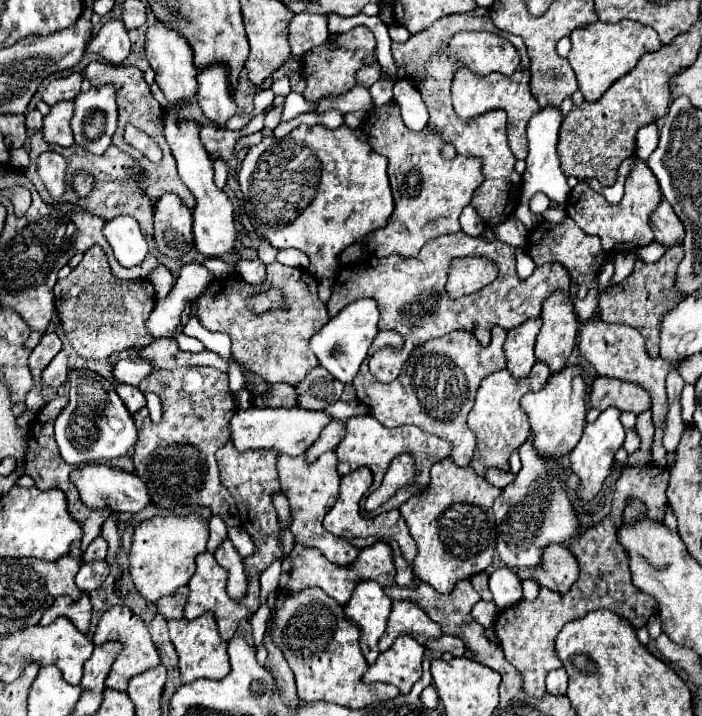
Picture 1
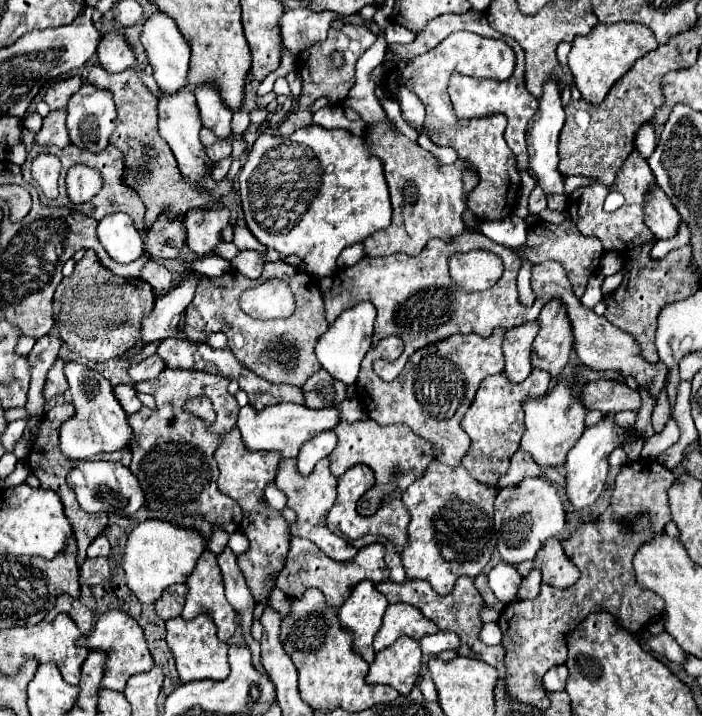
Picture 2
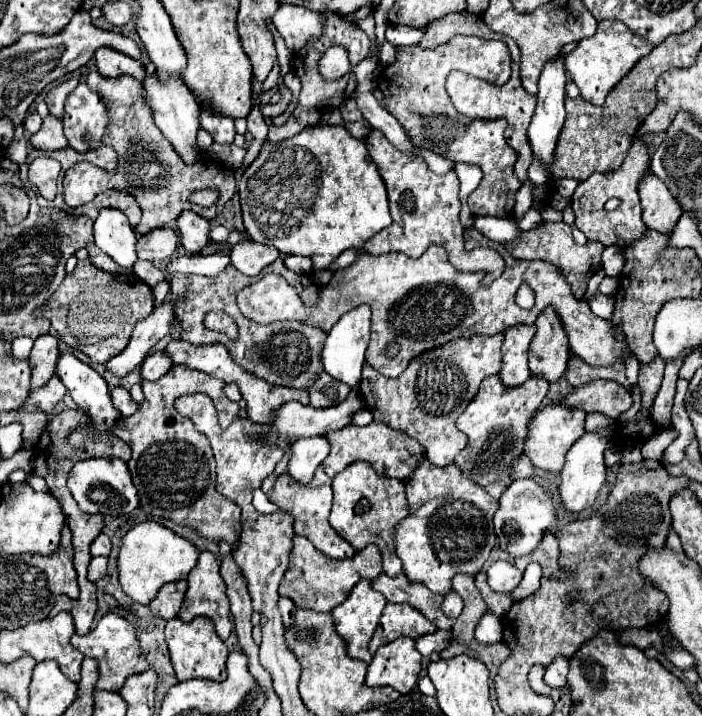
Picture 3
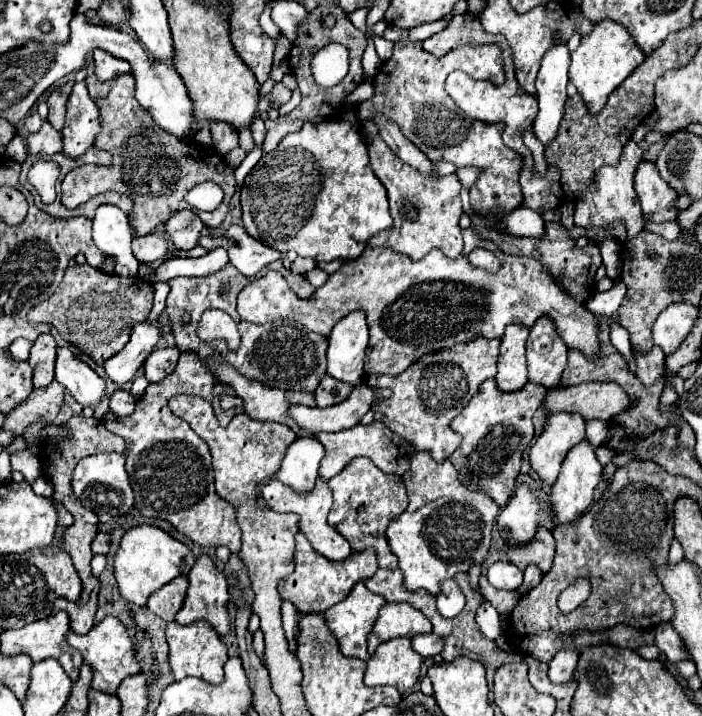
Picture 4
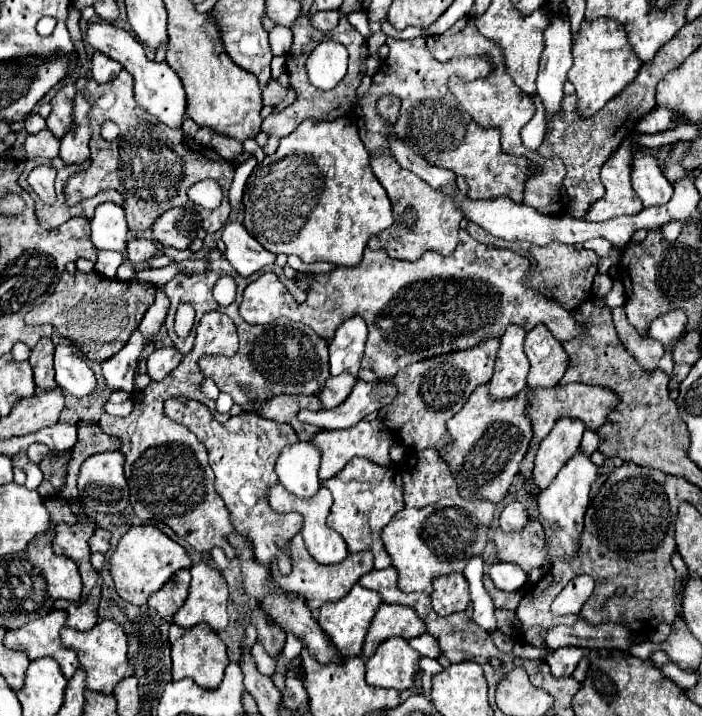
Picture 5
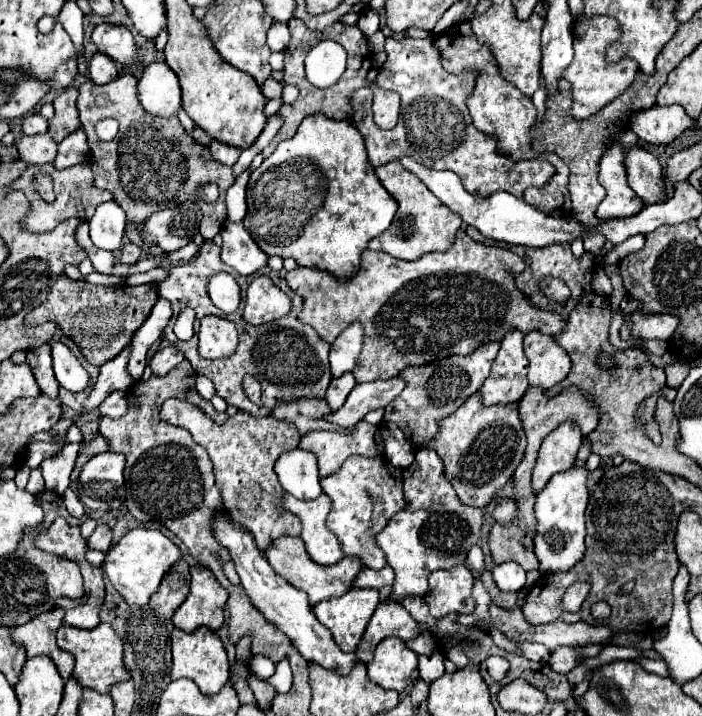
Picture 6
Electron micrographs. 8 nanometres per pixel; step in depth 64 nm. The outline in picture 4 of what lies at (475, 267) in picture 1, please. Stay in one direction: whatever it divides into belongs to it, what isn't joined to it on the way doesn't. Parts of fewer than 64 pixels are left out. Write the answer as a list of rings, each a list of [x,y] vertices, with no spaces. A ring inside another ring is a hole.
[[[372,136],[368,142],[368,154],[370,154],[370,166],[374,174],[380,178],[380,182],[388,190],[390,200],[390,214],[394,218],[394,224],[376,236],[368,240],[368,246],[378,248],[386,246],[390,250],[402,252],[412,260],[422,258],[433,248],[440,248],[446,252],[448,258],[458,258],[464,250],[462,234],[460,234],[460,214],[462,214],[462,200],[460,190],[462,184],[458,182],[456,174],[450,176],[424,176],[416,168],[410,168],[404,164],[390,148],[380,140],[380,136]],[[478,248],[478,250],[472,250],[468,254],[468,262],[476,268],[483,268],[488,272],[498,272],[500,268],[500,260],[496,258],[496,254],[492,254],[490,250],[484,250],[484,248]]]

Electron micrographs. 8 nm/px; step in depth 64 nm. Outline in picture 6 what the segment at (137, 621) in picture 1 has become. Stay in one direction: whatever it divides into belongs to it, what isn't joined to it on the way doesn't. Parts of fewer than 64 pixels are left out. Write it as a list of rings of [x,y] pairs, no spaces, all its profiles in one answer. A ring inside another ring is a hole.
[[[104,622],[98,624],[92,630],[80,630],[80,628],[72,628],[72,626],[60,626],[58,628],[58,644],[62,650],[68,650],[74,660],[74,676],[78,678],[78,682],[86,688],[92,688],[100,694],[108,694],[110,686],[116,682],[124,682],[130,680],[130,672],[124,666],[124,642],[118,638],[116,630]]]

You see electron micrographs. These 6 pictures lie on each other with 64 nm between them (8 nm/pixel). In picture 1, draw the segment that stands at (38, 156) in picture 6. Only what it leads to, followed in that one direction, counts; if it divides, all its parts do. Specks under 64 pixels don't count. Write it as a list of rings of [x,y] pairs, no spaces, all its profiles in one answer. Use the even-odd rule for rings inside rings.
[[[62,100],[52,106],[50,114],[44,118],[44,140],[54,142],[58,146],[72,146],[74,134],[70,128],[70,120],[74,116],[74,100]]]

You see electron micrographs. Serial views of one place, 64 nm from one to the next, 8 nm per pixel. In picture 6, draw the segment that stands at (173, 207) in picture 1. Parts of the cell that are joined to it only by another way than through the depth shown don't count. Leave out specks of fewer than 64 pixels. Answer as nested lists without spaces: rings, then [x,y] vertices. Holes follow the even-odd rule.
[[[124,244],[122,246],[122,250],[120,250],[120,262],[124,262],[124,264],[128,264],[128,266],[132,266],[132,264],[136,264],[138,260],[140,260],[140,256],[144,254],[144,250],[140,250],[140,246],[136,246],[136,244]]]

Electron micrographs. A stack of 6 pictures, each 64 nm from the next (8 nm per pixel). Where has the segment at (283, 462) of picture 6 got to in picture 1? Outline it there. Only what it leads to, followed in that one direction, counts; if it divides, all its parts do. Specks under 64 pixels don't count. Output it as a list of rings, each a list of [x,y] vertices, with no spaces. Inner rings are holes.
[[[330,420],[328,426],[322,428],[320,438],[308,448],[308,452],[306,452],[308,460],[316,460],[326,450],[336,448],[344,436],[346,436],[346,424],[342,420]]]

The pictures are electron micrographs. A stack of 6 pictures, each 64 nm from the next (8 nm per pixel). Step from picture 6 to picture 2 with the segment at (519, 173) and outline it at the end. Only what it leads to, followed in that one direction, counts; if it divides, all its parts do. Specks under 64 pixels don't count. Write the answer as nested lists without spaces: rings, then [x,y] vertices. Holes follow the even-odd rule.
[[[454,32],[434,50],[418,56],[416,60],[406,62],[404,70],[392,70],[386,76],[388,90],[396,90],[396,86],[408,86],[426,106],[426,124],[424,134],[438,144],[438,146],[452,146],[458,152],[458,158],[464,158],[476,166],[480,172],[478,186],[470,192],[468,208],[476,214],[478,220],[502,220],[514,214],[518,190],[520,190],[520,176],[516,172],[516,160],[512,150],[504,140],[506,116],[492,114],[474,120],[462,120],[454,114],[452,102],[448,96],[448,80],[452,72],[460,72],[484,79],[507,80],[512,76],[516,66],[514,50],[496,38],[484,38],[474,32]]]

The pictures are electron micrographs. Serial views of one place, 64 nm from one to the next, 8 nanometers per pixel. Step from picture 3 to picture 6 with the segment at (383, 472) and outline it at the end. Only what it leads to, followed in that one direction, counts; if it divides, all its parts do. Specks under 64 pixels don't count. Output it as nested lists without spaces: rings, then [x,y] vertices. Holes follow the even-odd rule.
[[[364,420],[356,424],[352,434],[340,432],[312,432],[302,436],[300,448],[310,450],[318,456],[320,478],[326,478],[340,470],[348,456],[364,456],[374,458],[384,454],[384,438],[380,426],[372,426]]]

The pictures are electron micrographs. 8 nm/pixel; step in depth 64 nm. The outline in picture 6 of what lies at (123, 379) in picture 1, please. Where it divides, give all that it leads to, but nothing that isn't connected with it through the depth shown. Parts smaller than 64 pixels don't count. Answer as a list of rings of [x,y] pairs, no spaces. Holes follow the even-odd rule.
[[[168,346],[168,348],[158,350],[158,352],[150,358],[148,366],[152,368],[152,374],[154,374],[154,376],[164,376],[164,374],[168,374],[172,368],[176,368],[182,360],[184,360],[184,354],[178,352],[174,346]]]

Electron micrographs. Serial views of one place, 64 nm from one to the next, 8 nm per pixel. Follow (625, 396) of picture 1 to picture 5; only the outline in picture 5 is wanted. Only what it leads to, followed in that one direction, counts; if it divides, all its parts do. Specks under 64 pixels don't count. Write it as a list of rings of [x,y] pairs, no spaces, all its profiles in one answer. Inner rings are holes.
[[[566,384],[566,386],[554,386],[554,388],[534,388],[530,394],[530,402],[528,402],[528,416],[532,416],[532,428],[534,428],[534,448],[528,450],[528,454],[522,460],[520,472],[526,476],[526,490],[536,494],[532,482],[530,482],[530,474],[532,474],[532,460],[534,460],[534,452],[538,442],[552,430],[554,422],[562,416],[574,416],[580,418],[584,422],[586,428],[600,428],[608,414],[612,412],[612,408],[616,408],[620,404],[620,396],[616,392],[612,392],[612,388],[604,388],[604,386],[590,386],[590,384]]]

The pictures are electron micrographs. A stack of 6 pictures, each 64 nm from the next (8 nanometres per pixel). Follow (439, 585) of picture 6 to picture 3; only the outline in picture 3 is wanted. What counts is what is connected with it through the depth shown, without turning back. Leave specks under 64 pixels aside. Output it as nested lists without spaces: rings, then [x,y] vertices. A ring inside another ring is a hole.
[[[452,590],[452,592],[448,592],[446,596],[444,596],[444,604],[442,604],[442,610],[444,610],[444,614],[446,616],[452,616],[452,618],[456,618],[460,612],[462,612],[462,600],[460,600],[460,596],[456,596],[456,592]]]

